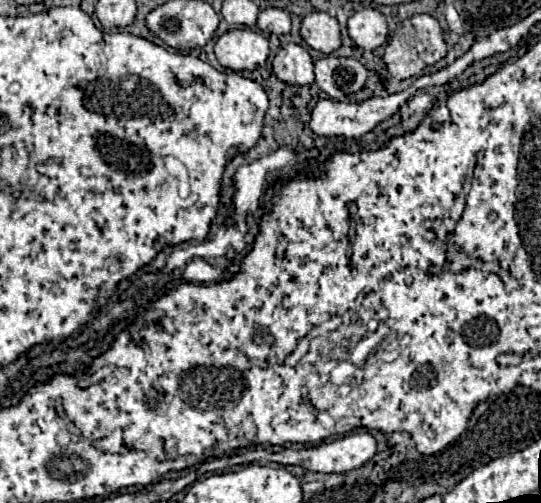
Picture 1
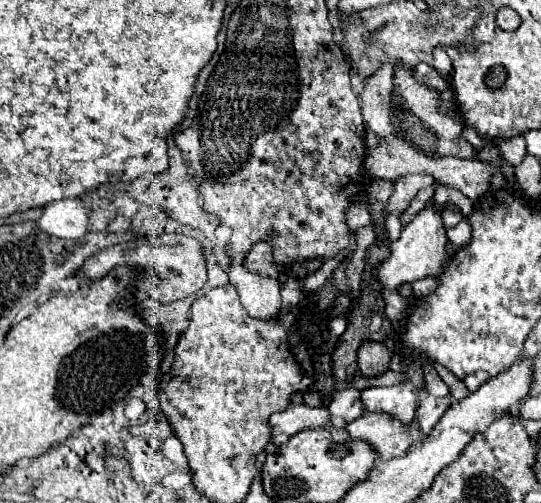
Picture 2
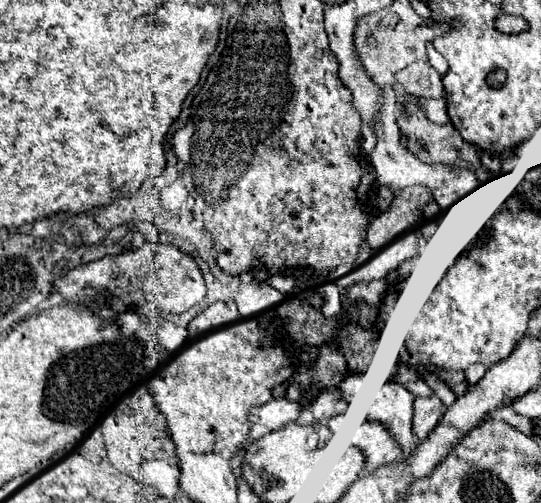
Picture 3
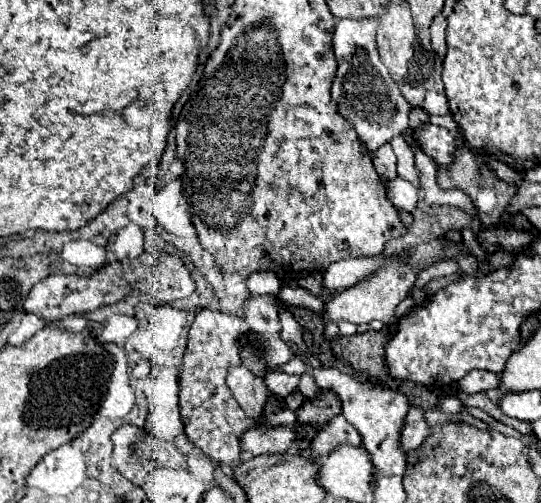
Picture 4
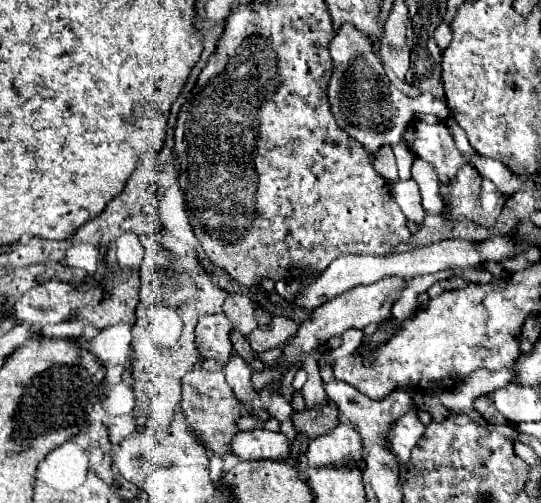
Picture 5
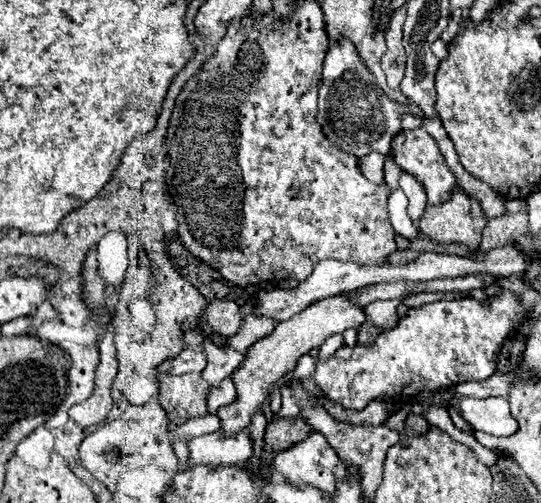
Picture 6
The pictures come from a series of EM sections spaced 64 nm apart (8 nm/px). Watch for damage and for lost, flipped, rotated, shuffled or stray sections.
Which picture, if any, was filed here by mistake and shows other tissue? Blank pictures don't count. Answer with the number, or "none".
1

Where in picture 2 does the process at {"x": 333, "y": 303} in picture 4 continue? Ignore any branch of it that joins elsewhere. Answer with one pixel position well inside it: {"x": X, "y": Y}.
{"x": 421, "y": 252}

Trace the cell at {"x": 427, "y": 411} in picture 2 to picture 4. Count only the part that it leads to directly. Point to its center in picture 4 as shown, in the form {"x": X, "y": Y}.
{"x": 415, "y": 431}

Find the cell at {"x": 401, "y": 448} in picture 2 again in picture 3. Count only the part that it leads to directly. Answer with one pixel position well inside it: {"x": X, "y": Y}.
{"x": 379, "y": 448}

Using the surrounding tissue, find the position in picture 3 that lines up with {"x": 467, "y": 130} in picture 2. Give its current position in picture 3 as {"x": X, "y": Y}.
{"x": 461, "y": 132}

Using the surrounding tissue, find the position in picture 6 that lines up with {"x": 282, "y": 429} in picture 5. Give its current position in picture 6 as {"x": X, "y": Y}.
{"x": 255, "y": 429}

